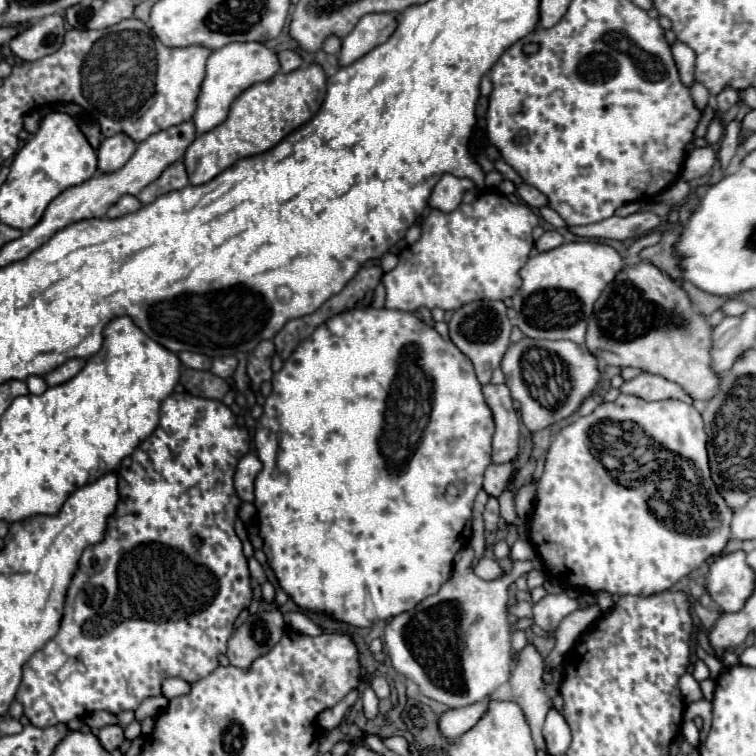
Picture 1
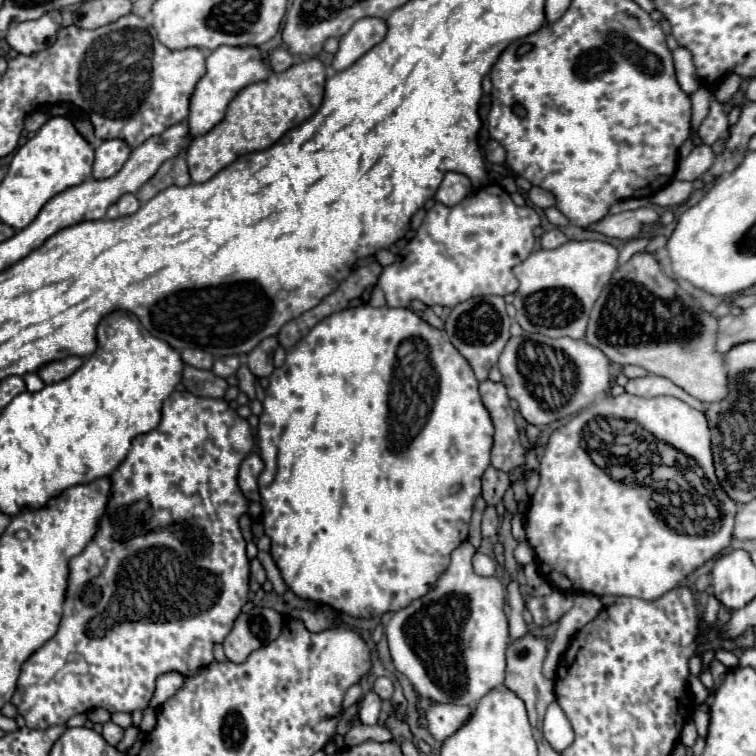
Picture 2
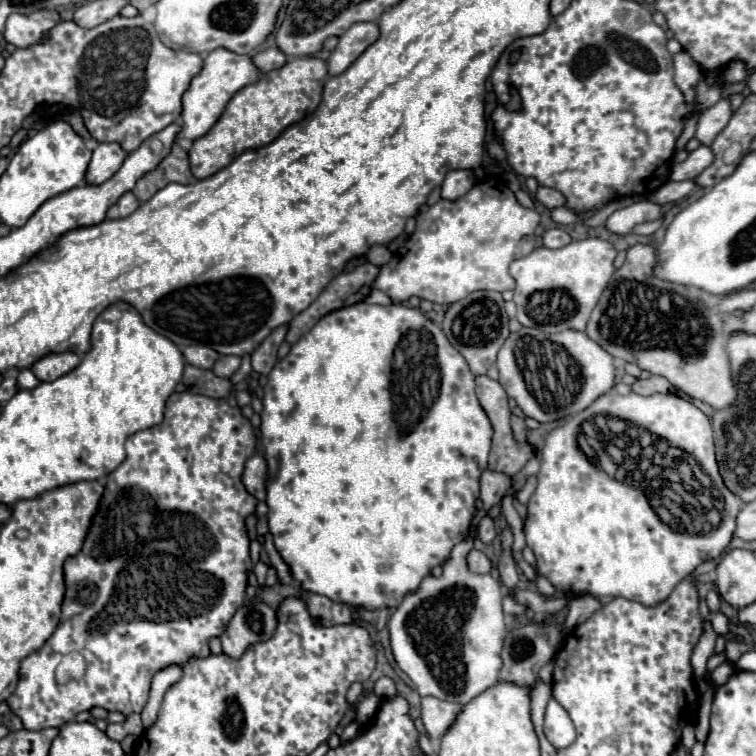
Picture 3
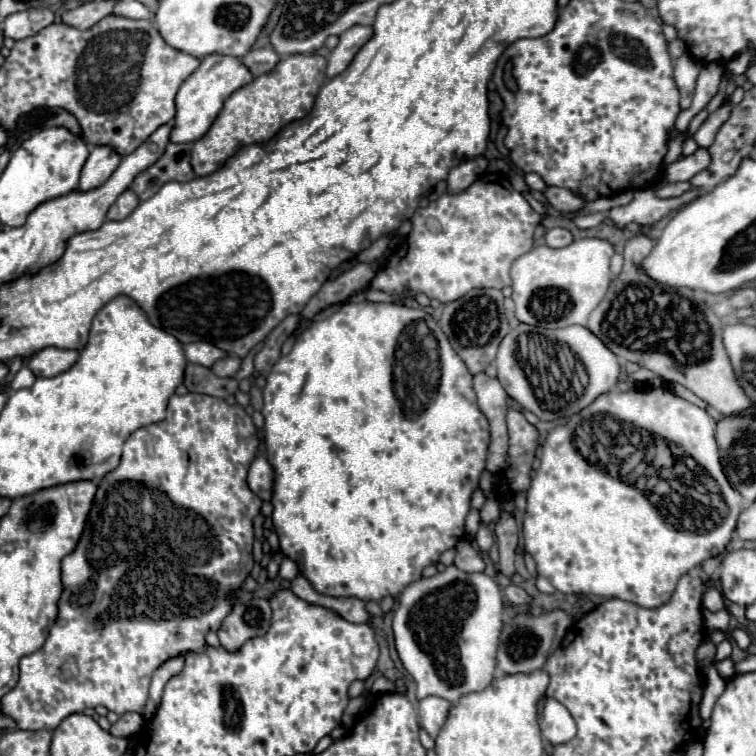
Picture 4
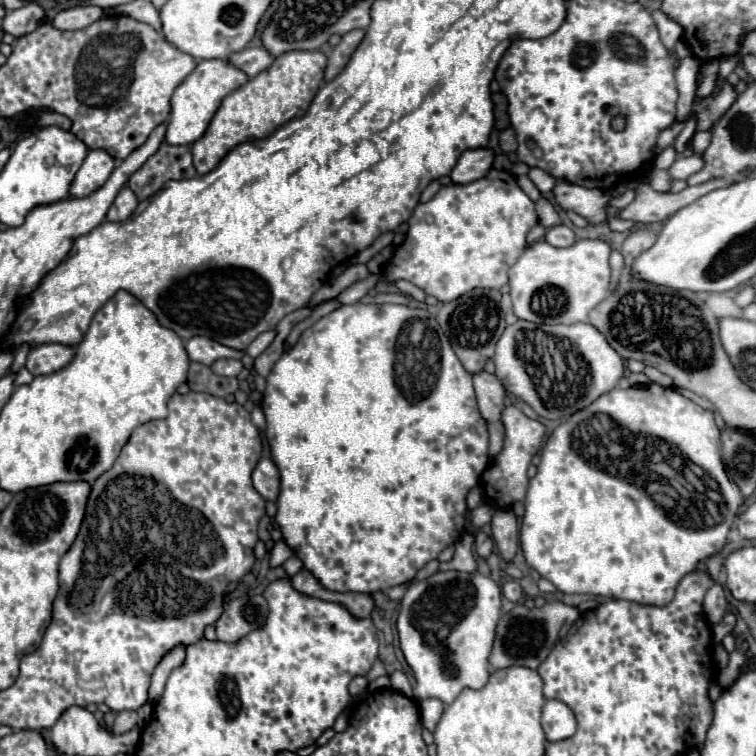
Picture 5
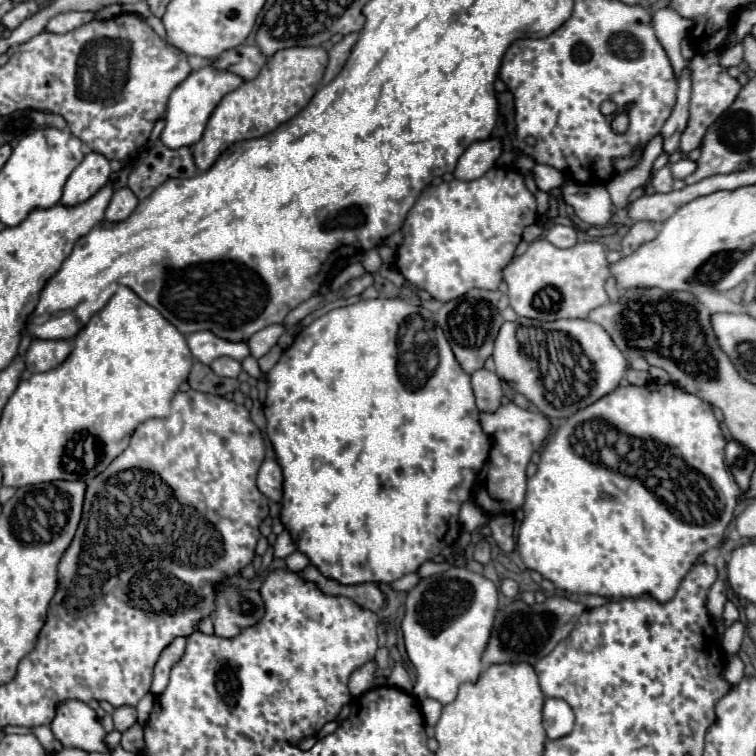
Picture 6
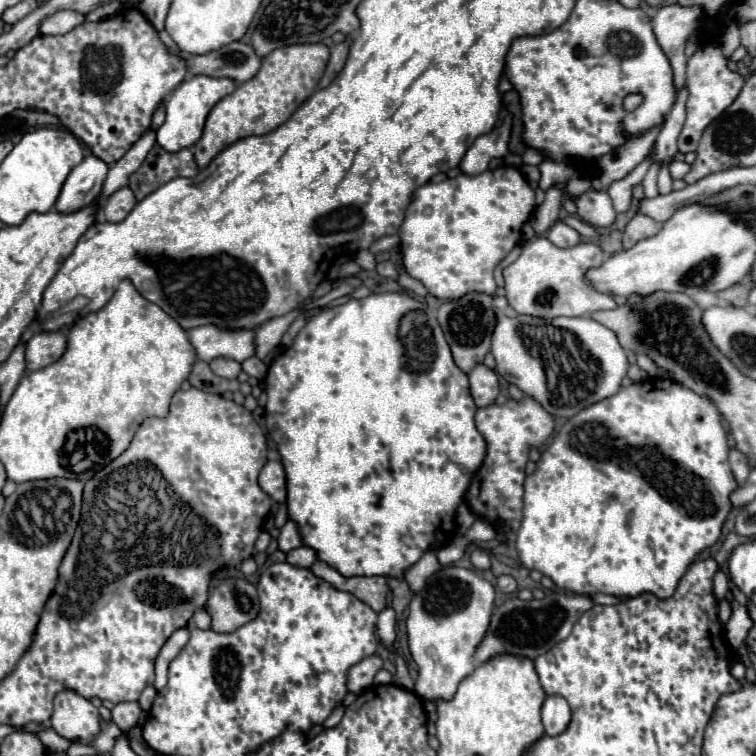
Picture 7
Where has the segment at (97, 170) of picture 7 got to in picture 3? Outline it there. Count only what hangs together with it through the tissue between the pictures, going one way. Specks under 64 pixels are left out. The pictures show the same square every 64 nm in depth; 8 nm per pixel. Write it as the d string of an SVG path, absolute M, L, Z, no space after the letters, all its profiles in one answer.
M108 142L108 144L98 144L98 148L92 154L88 172L86 172L86 182L90 184L102 184L110 176L118 172L126 158L126 150L118 142Z

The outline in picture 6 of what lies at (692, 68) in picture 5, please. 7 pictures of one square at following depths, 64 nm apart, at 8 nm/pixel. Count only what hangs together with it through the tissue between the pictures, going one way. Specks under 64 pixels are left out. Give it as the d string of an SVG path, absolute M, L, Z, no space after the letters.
M684 68L684 72L678 78L678 100L674 106L674 112L670 116L670 120L666 120L666 124L662 126L662 136L664 136L664 150L668 154L672 154L678 148L680 142L680 134L684 132L686 124L688 124L688 106L690 106L690 94L692 94L692 80L690 80L690 68Z

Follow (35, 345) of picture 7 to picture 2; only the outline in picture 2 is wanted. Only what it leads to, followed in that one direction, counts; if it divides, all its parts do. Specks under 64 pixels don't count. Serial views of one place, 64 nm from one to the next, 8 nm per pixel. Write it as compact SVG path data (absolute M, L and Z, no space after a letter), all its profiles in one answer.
M70 356L66 360L58 360L54 364L46 364L46 368L38 370L38 376L44 380L44 384L54 384L54 382L60 382L60 380L68 378L70 374L74 374L82 364L84 364L82 358Z

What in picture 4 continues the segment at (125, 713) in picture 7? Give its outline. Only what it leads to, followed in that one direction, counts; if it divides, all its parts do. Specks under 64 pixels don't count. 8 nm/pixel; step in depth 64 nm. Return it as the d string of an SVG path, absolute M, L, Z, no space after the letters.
M128 712L124 716L120 716L120 720L116 724L110 726L110 734L118 736L118 738L128 738L138 734L144 728L144 720L140 714L136 712Z

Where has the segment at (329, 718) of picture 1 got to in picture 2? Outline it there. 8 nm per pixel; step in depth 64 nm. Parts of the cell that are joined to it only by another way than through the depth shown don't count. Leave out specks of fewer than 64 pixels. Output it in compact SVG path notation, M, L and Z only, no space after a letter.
M354 684L354 686L346 692L346 696L344 696L344 702L342 702L342 712L344 712L344 710L348 710L352 704L356 704L356 702L360 700L360 696L362 696L362 690L360 690L360 686L358 686L358 684Z

